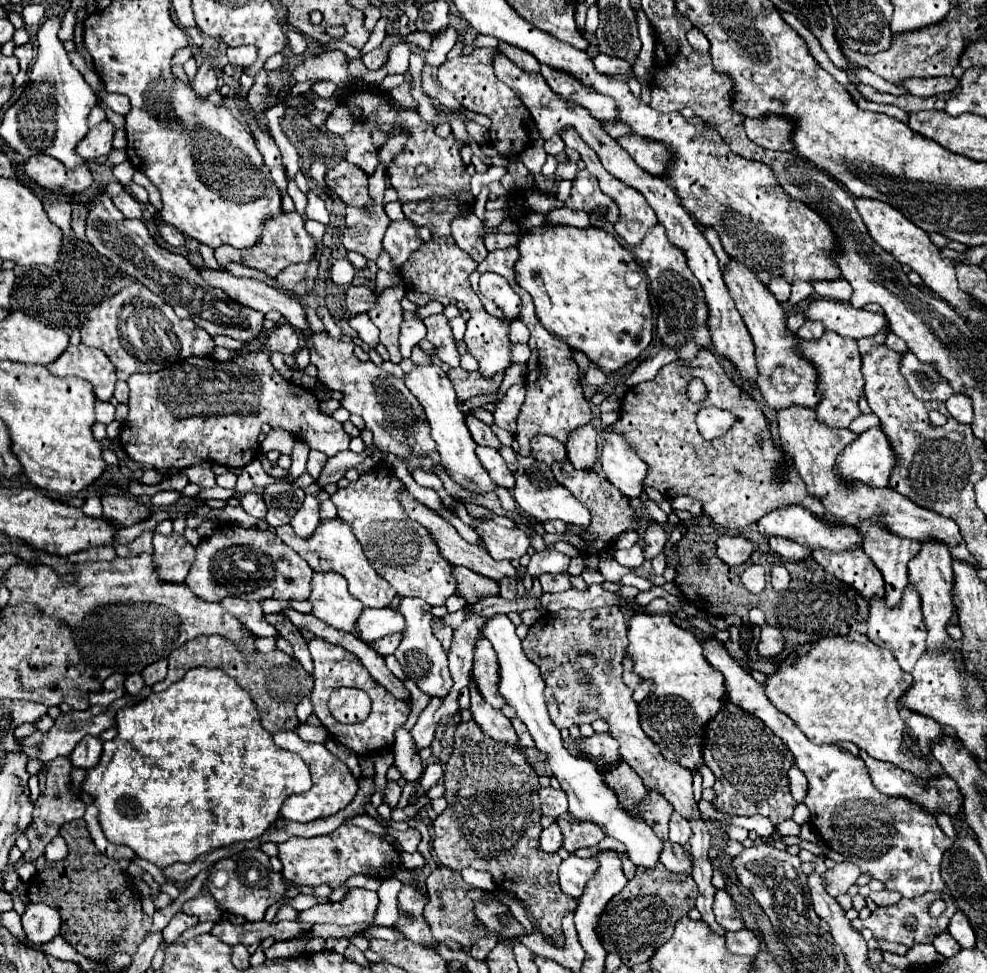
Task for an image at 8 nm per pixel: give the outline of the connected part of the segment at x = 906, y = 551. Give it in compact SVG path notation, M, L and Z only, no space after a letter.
M866 520L858 524L858 528L870 538L868 544L864 544L864 552L880 570L886 582L886 604L894 608L906 588L906 564L920 552L922 544L892 536L876 522Z

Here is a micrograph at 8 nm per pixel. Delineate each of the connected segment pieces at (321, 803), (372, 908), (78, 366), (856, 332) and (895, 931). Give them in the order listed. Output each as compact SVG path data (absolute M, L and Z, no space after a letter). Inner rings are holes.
M280 730L280 732L274 732L274 740L280 742L280 748L286 748L286 750L292 750L292 752L300 754L304 758L304 762L312 768L312 788L306 794L294 794L294 796L288 796L284 800L280 814L286 820L312 822L312 820L318 820L318 818L336 814L338 810L342 810L346 804L352 802L352 798L358 792L358 782L352 776L352 772L348 770L348 766L342 760L338 760L332 752L328 752L324 748L324 744L304 742L296 734L296 730Z
M352 888L342 902L336 904L316 904L310 910L298 912L296 922L302 924L370 924L374 922L378 910L378 892L366 888Z
M84 344L68 346L54 362L46 364L48 372L54 376L80 376L94 386L94 394L98 400L108 402L114 392L116 374L108 356Z
M812 300L810 306L804 310L804 316L808 320L820 320L826 330L840 332L840 336L848 336L854 340L870 338L878 332L890 332L884 314L856 310L850 304L836 300Z
M926 892L926 894L922 894L922 896L918 896L918 898L912 898L912 900L902 898L900 902L892 904L892 906L878 906L876 910L872 910L872 914L870 914L866 920L856 918L856 920L852 922L852 928L854 928L856 932L860 932L862 928L870 928L870 930L874 932L874 938L876 938L876 940L882 938L882 940L898 942L898 944L904 944L906 948L912 948L914 942L932 942L936 934L944 932L946 926L948 926L948 920L952 918L954 912L956 912L956 904L954 904L952 896L948 896L948 894L944 894L944 892L938 892L938 894ZM938 898L942 898L942 900L946 902L946 910L944 910L940 916L932 916L932 914L930 914L930 906L932 906L932 902L938 900Z

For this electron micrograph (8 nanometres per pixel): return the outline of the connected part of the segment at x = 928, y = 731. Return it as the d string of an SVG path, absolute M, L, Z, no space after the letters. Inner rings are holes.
M850 632L846 636L834 636L834 638L820 638L816 642L806 642L802 646L798 646L790 654L790 658L784 658L778 662L776 672L770 674L764 682L766 696L772 700L772 704L778 710L782 710L786 716L790 716L812 742L838 744L842 740L848 740L848 742L854 742L858 748L866 750L872 758L890 762L898 768L904 768L904 770L916 774L920 780L926 780L930 776L944 774L940 764L930 754L930 744L940 736L942 728L936 720L914 714L910 710L902 710L902 706L896 704L896 698L900 696L900 692L904 692L904 688L908 688L908 684L912 684L912 676L908 672L900 670L892 652L882 650L880 646L872 644L860 632ZM904 730L906 730L906 734L916 736L916 742L918 742L920 750L924 752L922 758L912 756L910 750L908 750L908 754L904 752L904 746L902 746Z

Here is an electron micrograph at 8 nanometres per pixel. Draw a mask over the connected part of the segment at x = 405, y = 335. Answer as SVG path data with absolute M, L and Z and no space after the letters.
M404 320L400 328L400 340L408 340L408 356L410 350L426 336L426 326L422 320Z

